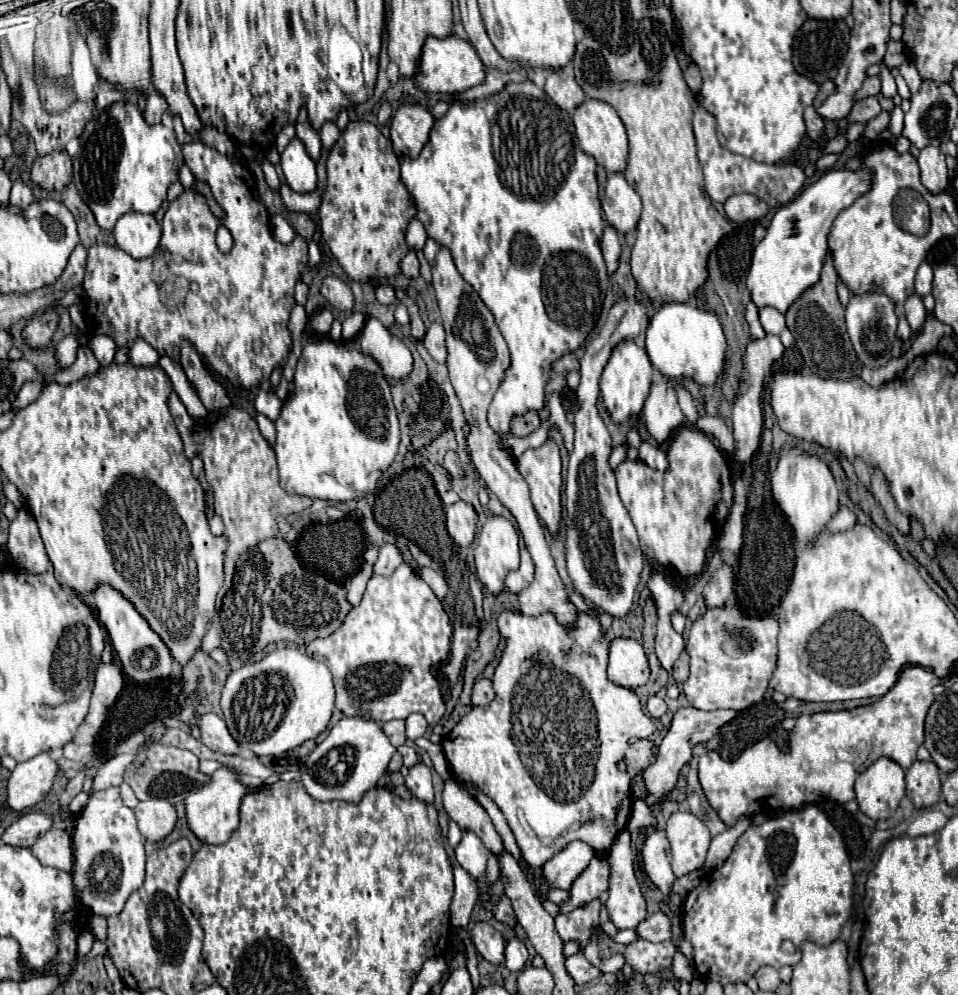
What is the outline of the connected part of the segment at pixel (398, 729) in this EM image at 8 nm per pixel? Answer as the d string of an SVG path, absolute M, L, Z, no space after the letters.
M390 720L390 722L384 722L382 726L384 734L390 738L390 742L398 748L400 744L406 742L406 728L404 728L404 720Z

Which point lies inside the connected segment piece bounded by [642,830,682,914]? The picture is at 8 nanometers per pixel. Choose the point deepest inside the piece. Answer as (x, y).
(656, 853)

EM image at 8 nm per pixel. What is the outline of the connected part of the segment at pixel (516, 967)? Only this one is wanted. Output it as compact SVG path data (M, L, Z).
M512 938L506 946L506 960L504 960L504 966L508 970L514 970L514 972L520 972L524 970L524 964L528 960L528 948L522 940L518 938Z

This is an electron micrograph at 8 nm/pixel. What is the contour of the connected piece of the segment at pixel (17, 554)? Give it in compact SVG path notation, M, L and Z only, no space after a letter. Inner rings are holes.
M18 510L18 516L10 522L10 538L6 546L20 568L34 574L44 574L50 568L36 520L28 510Z

